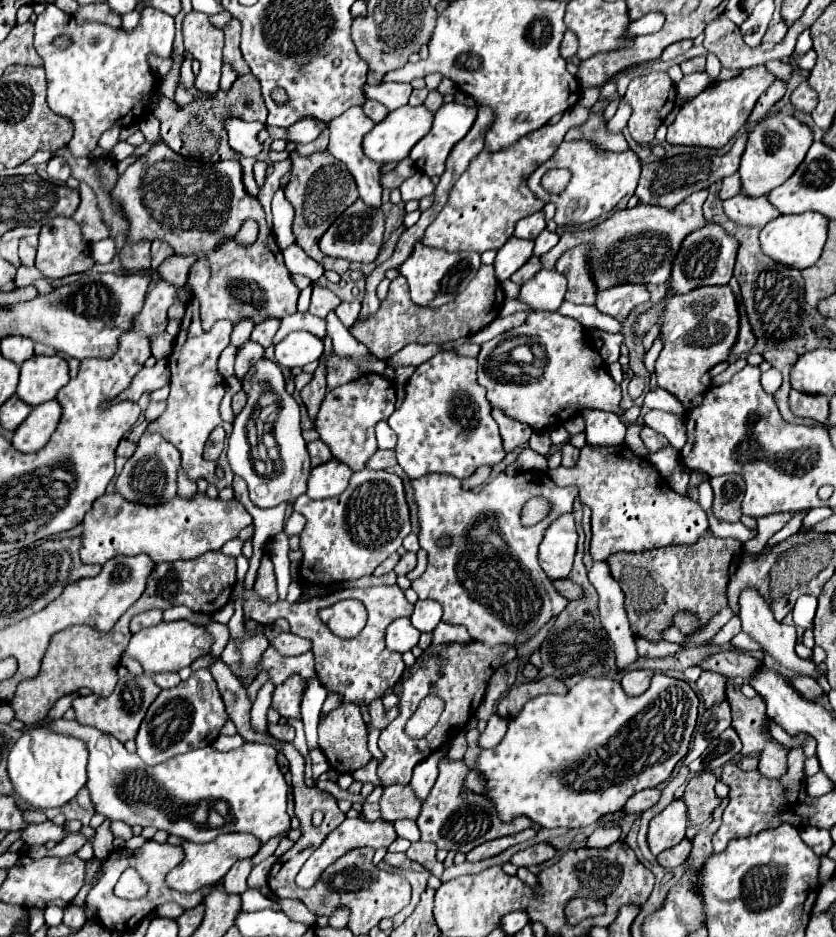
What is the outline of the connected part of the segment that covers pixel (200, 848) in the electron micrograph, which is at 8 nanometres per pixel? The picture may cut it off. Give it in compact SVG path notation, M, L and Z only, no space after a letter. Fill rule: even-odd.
M248 832L244 834L220 834L220 838L208 842L208 844L194 844L194 842L184 842L182 848L186 852L184 856L184 862L180 862L180 866L176 866L168 878L166 878L166 884L172 888L172 890L178 890L178 892L196 892L200 890L202 886L208 886L208 884L214 884L214 882L220 882L224 878L224 874L234 866L234 862L238 860L244 860L244 858L250 858L254 856L258 850L260 850L260 840Z

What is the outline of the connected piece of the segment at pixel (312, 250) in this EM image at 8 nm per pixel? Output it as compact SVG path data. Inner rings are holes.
M328 150L322 152L314 152L312 156L302 156L298 152L290 152L292 164L294 164L294 172L292 178L288 182L288 186L284 188L284 196L288 198L288 202L292 202L294 206L294 220L292 220L292 234L296 238L296 244L316 262L320 262L324 266L324 270L336 270L340 276L346 274L350 270L350 262L342 260L342 258L332 258L326 256L320 248L318 248L318 240L322 238L322 234L330 228L330 224L348 208L356 202L358 198L358 190L356 190L356 182L352 178L352 174L348 172L348 168L344 164L340 164Z

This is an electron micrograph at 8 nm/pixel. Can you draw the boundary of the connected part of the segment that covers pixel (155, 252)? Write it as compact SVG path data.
M154 240L152 242L152 270L156 270L168 256L172 256L172 248L170 244L166 242L160 242L160 240Z

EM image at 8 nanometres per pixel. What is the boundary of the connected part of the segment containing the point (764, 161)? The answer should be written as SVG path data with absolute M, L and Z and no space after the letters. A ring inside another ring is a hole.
M778 112L760 120L750 132L748 146L740 162L738 174L742 178L742 192L748 196L766 196L768 192L772 192L772 188L784 184L796 172L812 142L812 130L790 114Z

